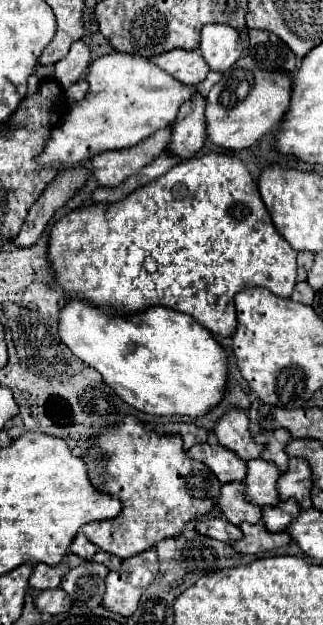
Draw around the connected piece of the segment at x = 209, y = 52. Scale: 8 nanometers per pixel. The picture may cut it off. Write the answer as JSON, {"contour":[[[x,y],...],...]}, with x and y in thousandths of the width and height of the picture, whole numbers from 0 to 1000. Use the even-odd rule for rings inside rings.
{"contour":[[[638,40],[619,82],[656,114],[706,114],[749,88],[749,62],[712,40]]]}

